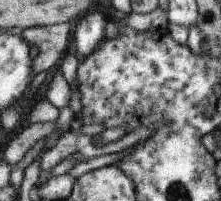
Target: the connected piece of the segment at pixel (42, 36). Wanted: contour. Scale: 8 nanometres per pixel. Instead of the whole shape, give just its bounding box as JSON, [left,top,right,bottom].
[22,22,76,79]

